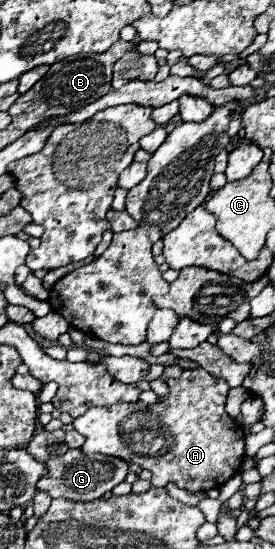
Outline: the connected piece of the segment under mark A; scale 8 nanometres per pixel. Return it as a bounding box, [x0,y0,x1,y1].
[73,369,245,493]

